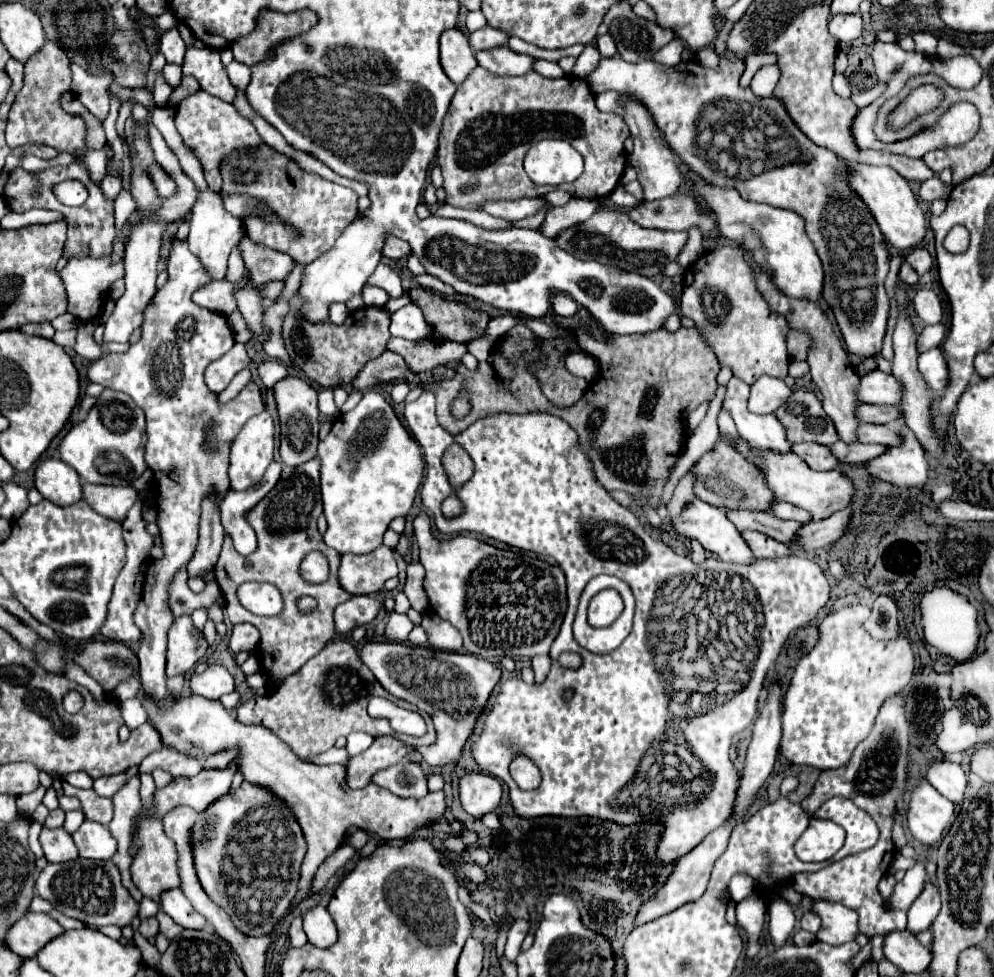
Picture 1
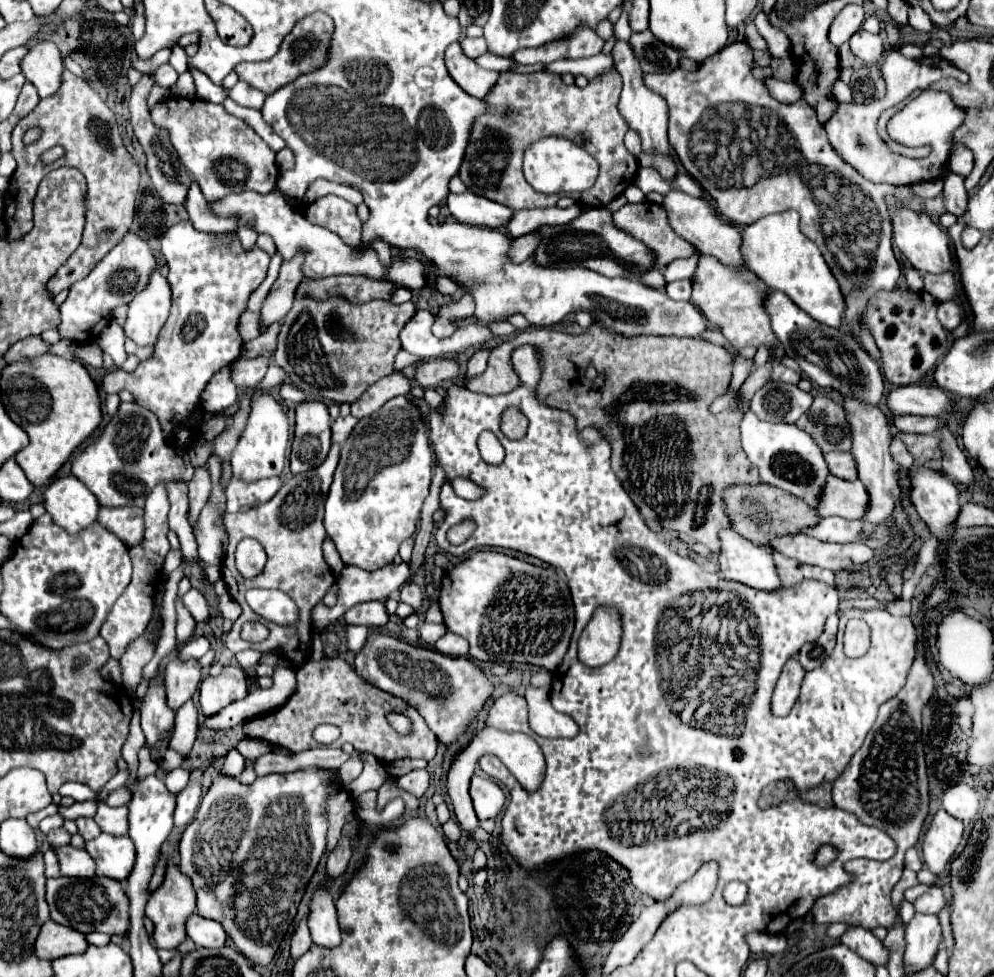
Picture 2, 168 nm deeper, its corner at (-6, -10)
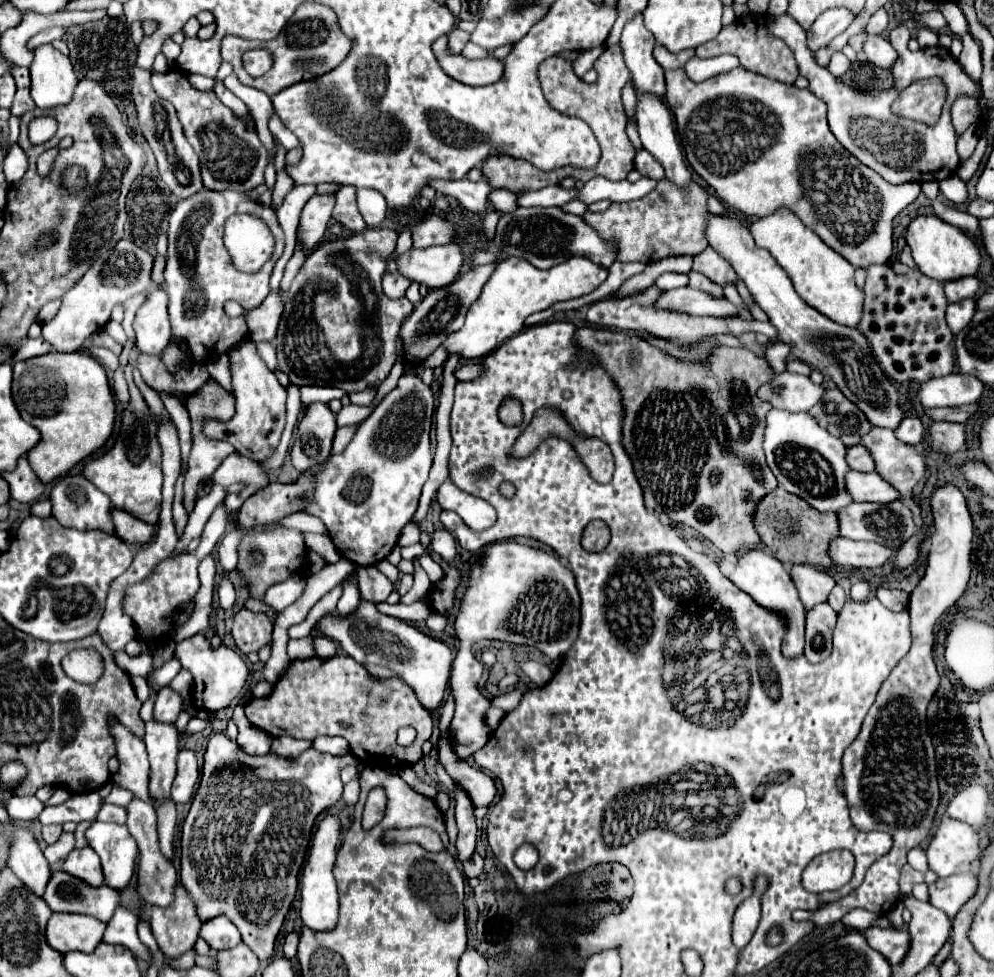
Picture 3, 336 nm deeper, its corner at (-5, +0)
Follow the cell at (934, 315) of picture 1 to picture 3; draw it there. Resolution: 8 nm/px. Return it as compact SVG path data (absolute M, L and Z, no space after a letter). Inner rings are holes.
M965 299L965 301L959 301L959 303L949 303L949 307L947 307L949 329L957 335L963 327L969 325L975 311L977 311L977 305L975 305L973 299Z

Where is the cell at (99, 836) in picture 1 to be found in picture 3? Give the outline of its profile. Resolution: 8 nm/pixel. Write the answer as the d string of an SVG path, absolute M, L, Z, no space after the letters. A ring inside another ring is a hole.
M93 821L85 831L85 839L101 859L105 885L115 891L123 891L135 873L139 853L137 841L131 837L129 829L117 823Z

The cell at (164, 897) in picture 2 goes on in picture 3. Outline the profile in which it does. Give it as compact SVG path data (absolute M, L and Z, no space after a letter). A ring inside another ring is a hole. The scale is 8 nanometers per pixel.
M177 885L177 901L169 905L169 909L151 907L149 923L167 961L173 961L185 951L193 949L201 929L193 901L189 901L189 895L181 885Z

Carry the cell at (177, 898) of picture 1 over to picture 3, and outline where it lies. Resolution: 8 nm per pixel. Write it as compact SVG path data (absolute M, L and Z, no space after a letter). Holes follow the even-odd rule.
M215 917L213 921L207 921L201 927L199 933L211 949L221 951L221 949L233 949L241 943L241 935L237 931L237 927L227 919L227 917Z

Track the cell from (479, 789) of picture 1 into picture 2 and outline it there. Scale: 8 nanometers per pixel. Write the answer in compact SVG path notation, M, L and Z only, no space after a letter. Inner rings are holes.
M478 775L472 777L470 797L474 801L474 811L480 821L494 819L502 811L506 801L504 791L492 779L482 779Z

